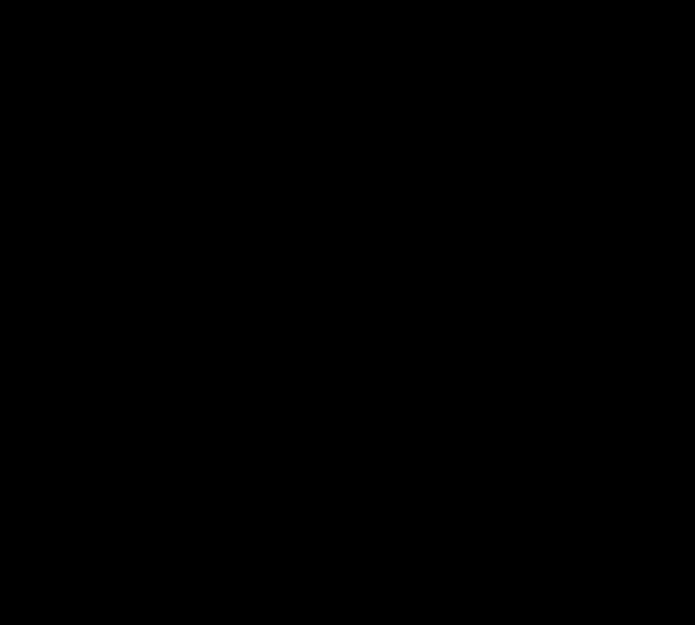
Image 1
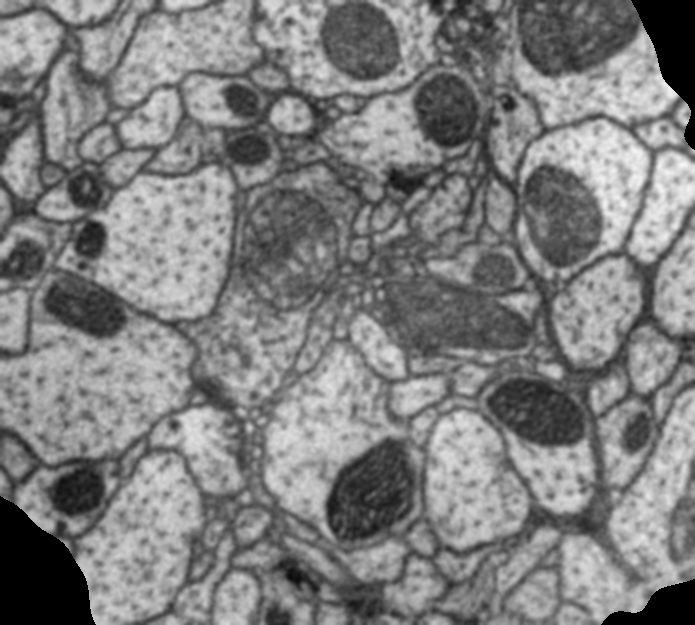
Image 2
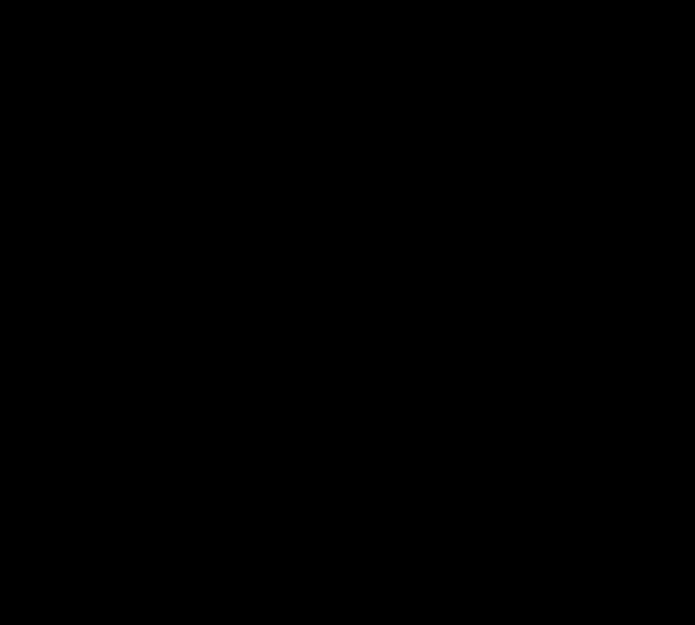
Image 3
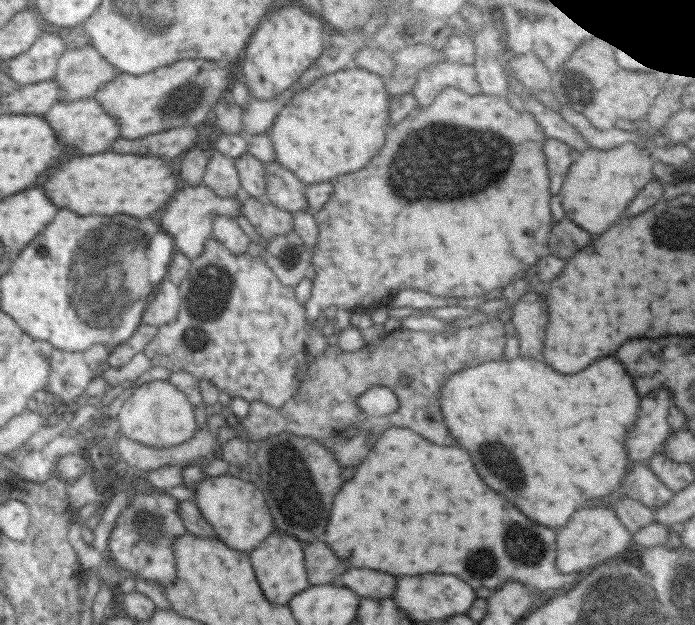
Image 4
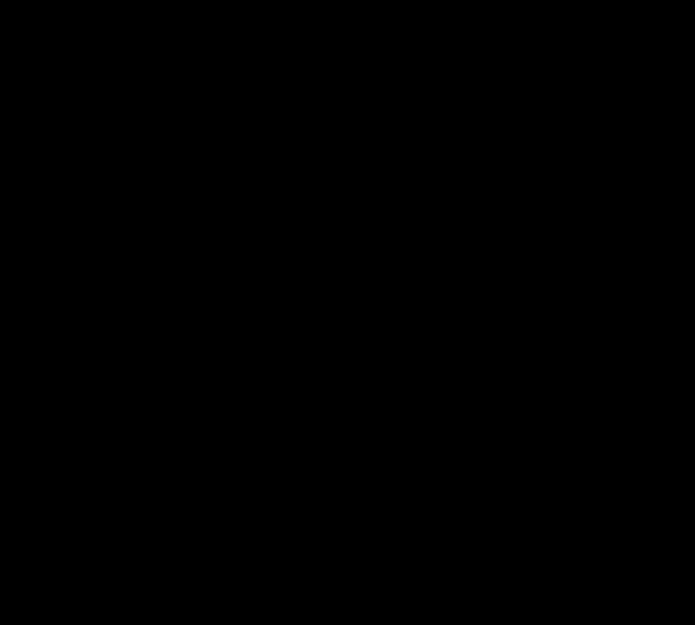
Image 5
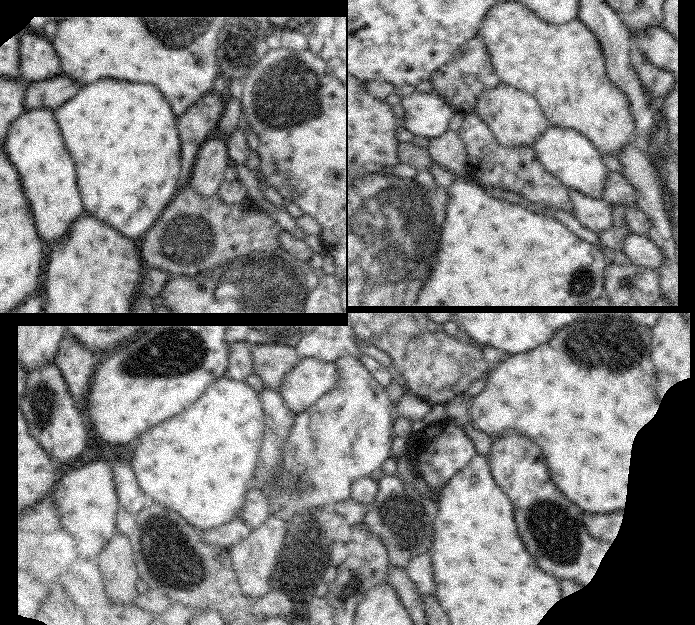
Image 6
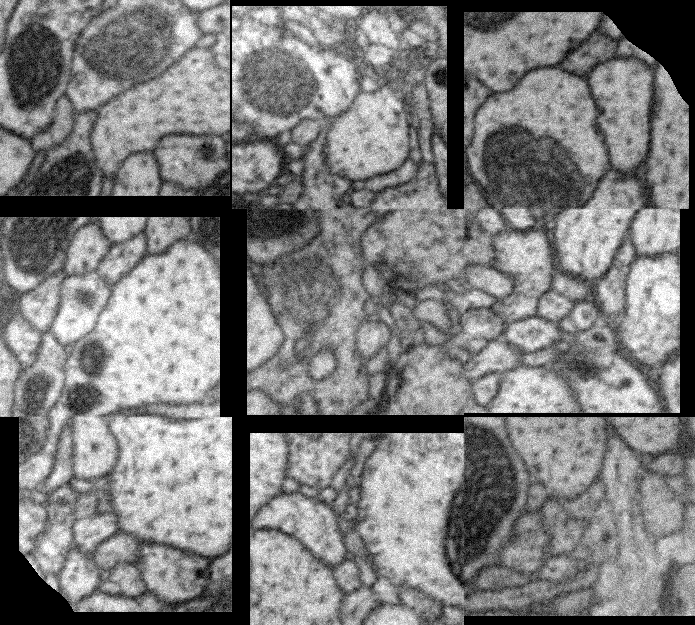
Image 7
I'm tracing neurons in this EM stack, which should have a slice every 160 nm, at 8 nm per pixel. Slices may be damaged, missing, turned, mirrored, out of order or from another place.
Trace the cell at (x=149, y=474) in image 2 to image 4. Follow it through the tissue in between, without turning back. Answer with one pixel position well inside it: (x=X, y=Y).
(x=673, y=271)

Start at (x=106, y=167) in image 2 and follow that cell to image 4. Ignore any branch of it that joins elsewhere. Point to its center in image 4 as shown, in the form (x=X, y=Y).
(x=365, y=582)

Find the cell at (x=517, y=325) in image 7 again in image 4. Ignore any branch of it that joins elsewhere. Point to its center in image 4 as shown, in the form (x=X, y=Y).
(x=252, y=174)

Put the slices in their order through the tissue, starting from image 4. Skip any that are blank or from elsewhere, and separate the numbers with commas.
4, 7, 2, 6

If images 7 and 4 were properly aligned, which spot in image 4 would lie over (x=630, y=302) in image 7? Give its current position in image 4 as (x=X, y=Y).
(x=187, y=115)

